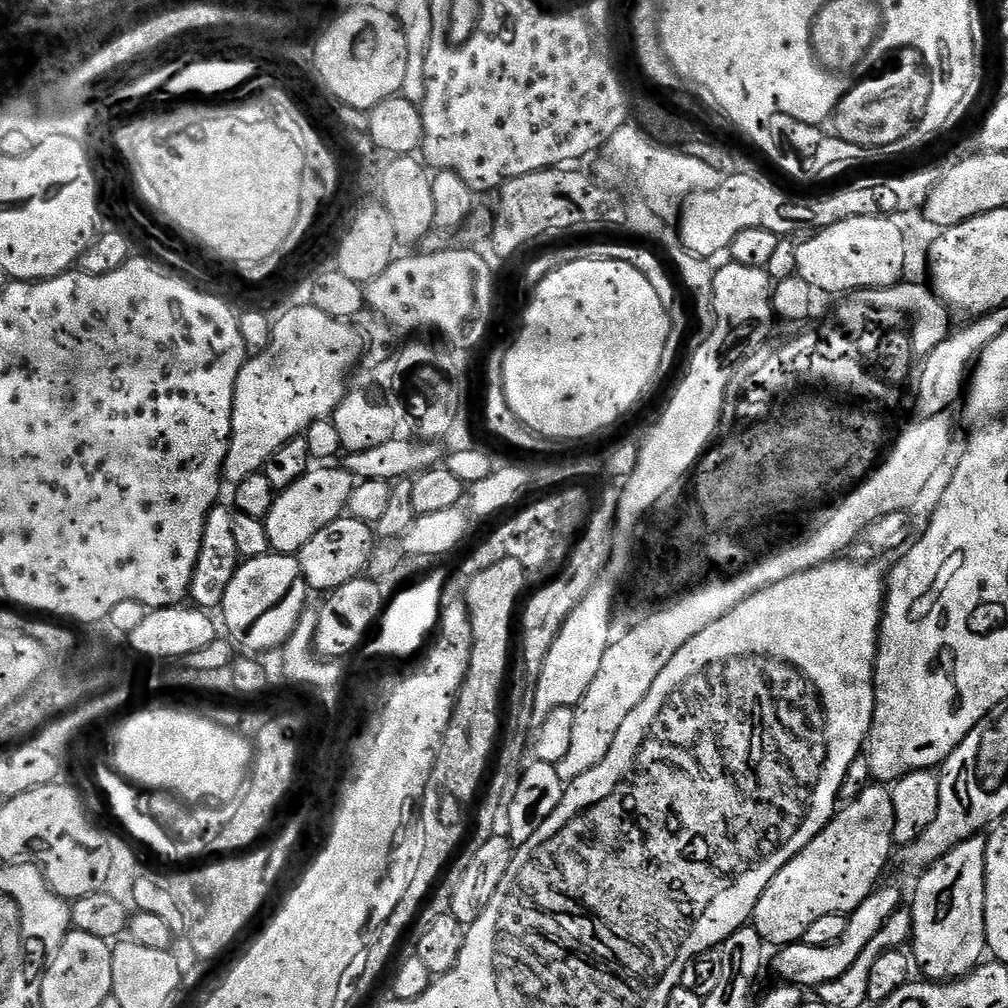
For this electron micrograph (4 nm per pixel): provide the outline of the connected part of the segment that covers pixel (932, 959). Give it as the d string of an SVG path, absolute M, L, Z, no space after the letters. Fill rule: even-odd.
M977 834L958 842L952 850L942 854L942 858L927 865L916 884L916 893L912 896L912 938L910 952L917 969L925 972L932 982L959 980L967 976L977 964L985 959L988 939L986 938L986 846L987 839Z

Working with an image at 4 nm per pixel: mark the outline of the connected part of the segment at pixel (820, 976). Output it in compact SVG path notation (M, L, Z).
M877 887L875 892L871 892L869 896L862 902L862 906L858 906L849 916L846 930L834 942L829 944L806 944L797 942L795 944L786 944L779 949L780 952L776 957L771 957L770 968L777 972L784 982L799 984L805 990L819 989L821 984L832 982L834 978L842 978L842 974L846 974L846 970L850 970L850 966L854 966L854 961L858 959L858 954L862 954L862 950L866 950L866 946L874 938L874 934L878 934L878 930L882 930L882 926L886 926L889 918L902 907L900 900L900 892L896 888Z

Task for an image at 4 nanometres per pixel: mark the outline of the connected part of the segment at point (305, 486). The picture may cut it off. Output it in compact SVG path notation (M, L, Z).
M328 466L309 467L308 473L294 486L283 489L273 499L272 509L263 517L266 534L270 538L272 552L276 554L296 554L318 530L330 526L348 507L348 499L354 487L354 477L347 468L324 468Z

